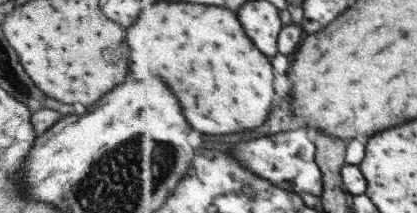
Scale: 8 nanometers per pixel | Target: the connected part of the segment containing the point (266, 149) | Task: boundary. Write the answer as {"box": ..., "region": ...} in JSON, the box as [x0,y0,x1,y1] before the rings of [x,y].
{"box":[234,126,325,197],"region":[[[302,126],[291,132],[280,132],[251,142],[241,141],[238,154],[234,156],[257,176],[270,180],[279,188],[294,193],[310,193],[321,197],[325,189],[324,173],[317,163],[317,146],[310,127]]]}

